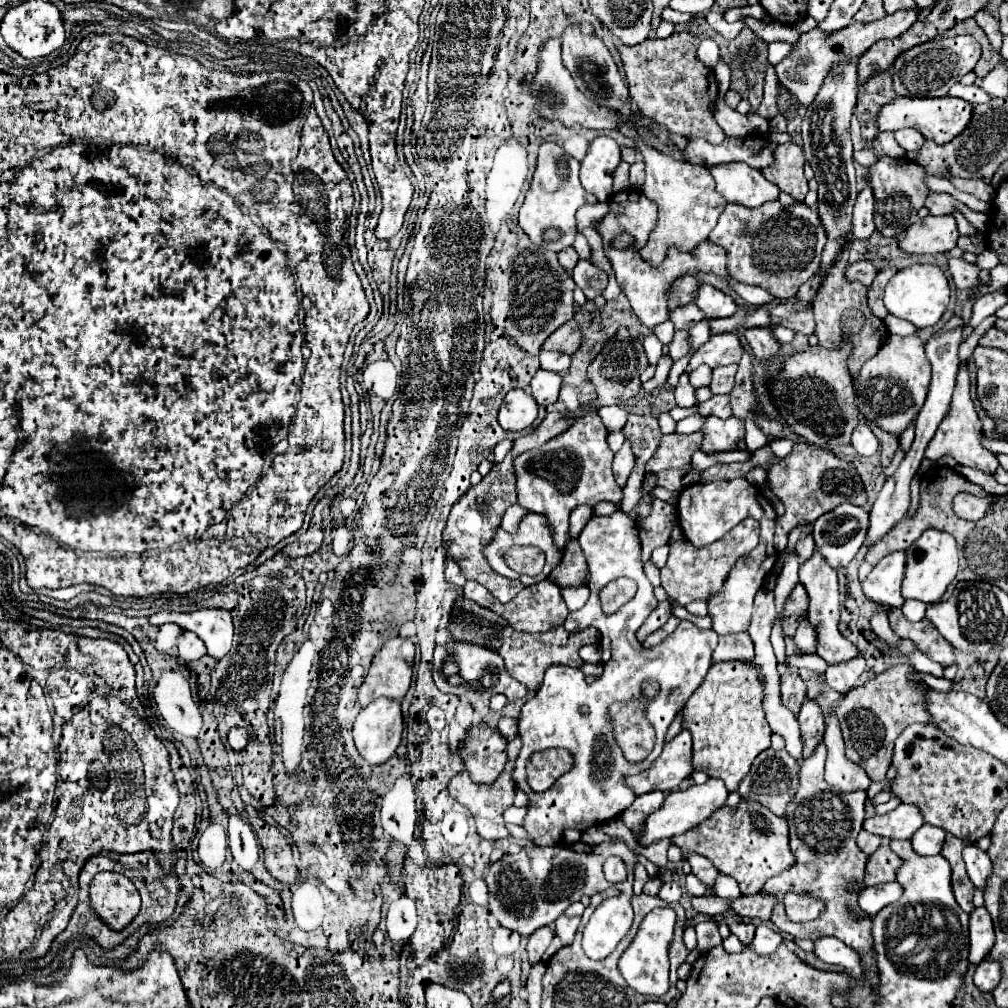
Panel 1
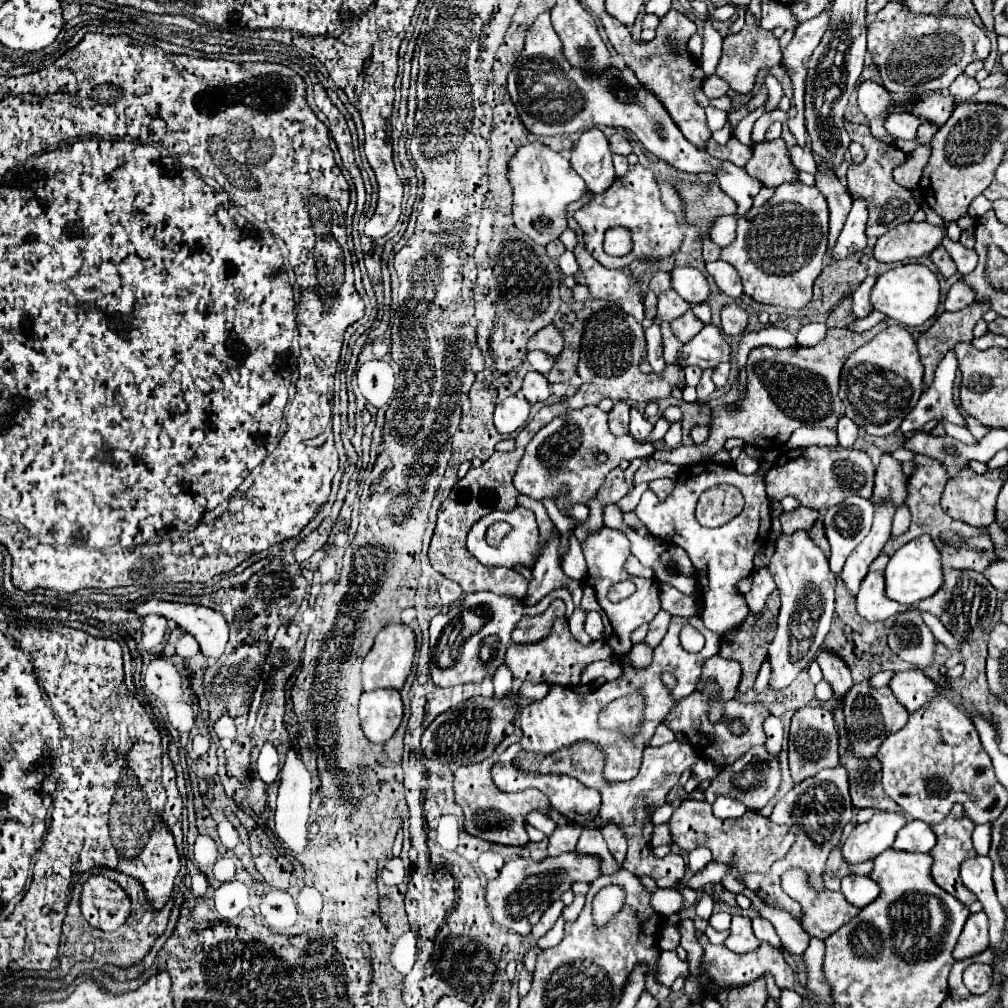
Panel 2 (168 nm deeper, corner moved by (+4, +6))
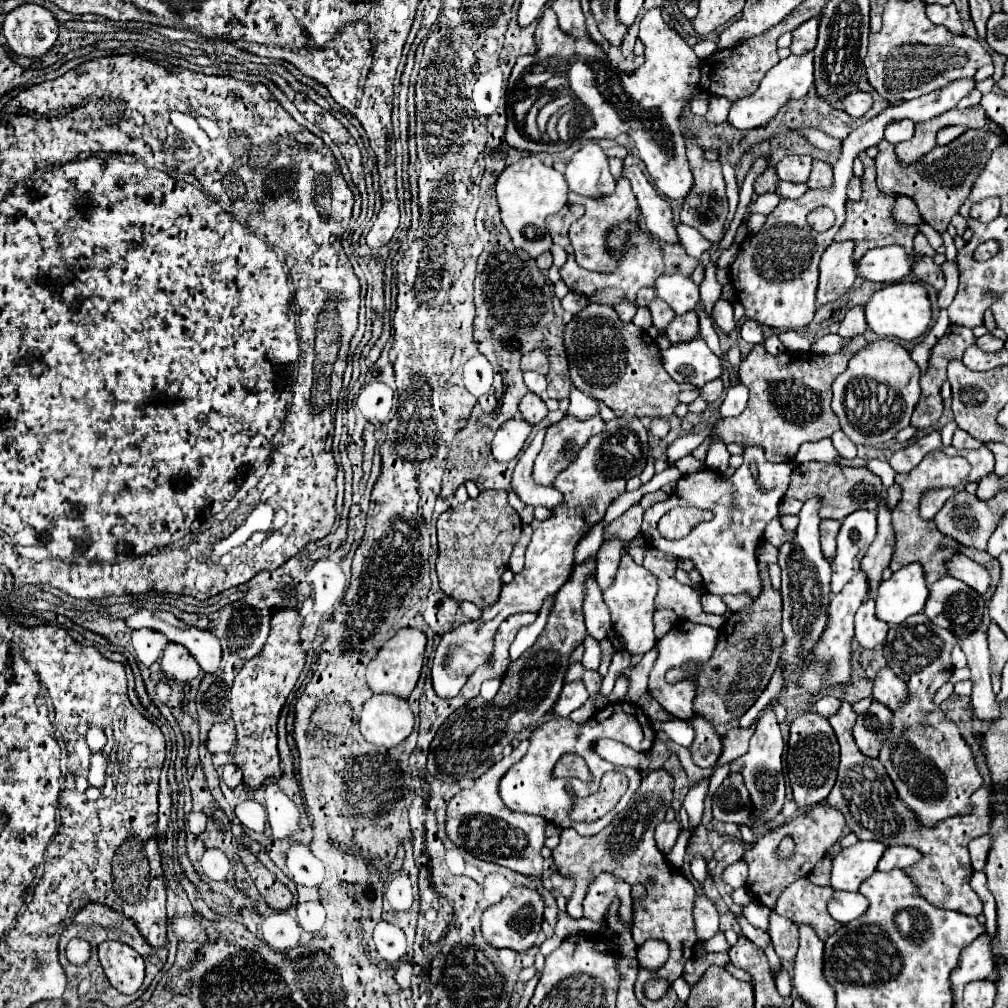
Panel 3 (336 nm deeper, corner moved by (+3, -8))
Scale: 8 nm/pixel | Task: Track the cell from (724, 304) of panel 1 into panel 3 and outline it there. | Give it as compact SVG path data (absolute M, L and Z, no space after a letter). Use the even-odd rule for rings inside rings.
M662 274L654 284L658 298L662 298L676 314L686 314L698 308L698 286L682 274Z

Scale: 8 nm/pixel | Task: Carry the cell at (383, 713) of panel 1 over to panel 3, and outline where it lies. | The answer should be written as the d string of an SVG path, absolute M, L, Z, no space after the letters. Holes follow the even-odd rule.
M390 694L372 696L360 716L362 736L376 746L394 748L402 744L414 726L414 714L406 700Z

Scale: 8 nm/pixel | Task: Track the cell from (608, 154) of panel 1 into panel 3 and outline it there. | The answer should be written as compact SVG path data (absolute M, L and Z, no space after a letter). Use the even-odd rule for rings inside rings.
M590 142L580 148L566 166L566 182L572 192L582 196L610 196L616 188L616 180L608 170L608 158L604 150Z

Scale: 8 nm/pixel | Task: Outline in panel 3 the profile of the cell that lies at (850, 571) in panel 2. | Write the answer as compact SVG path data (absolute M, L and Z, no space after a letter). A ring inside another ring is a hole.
M862 570L842 588L842 592L832 596L826 632L824 632L822 640L816 644L814 656L810 658L806 672L802 672L802 676L798 676L798 680L796 680L810 694L830 694L836 686L850 684L850 680L852 680L852 676L850 676L850 640L854 636L854 614L868 596L870 596L868 576Z

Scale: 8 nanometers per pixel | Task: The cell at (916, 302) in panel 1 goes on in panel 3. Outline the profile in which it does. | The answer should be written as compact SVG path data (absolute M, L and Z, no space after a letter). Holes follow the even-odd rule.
M898 282L874 292L866 304L866 322L882 338L916 340L920 338L932 320L932 306L926 288L920 282Z

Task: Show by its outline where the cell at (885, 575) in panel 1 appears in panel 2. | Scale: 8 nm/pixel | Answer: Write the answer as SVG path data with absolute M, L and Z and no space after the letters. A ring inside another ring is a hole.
M869 572L857 594L857 612L867 622L883 622L899 612L899 604L885 596L883 572Z

